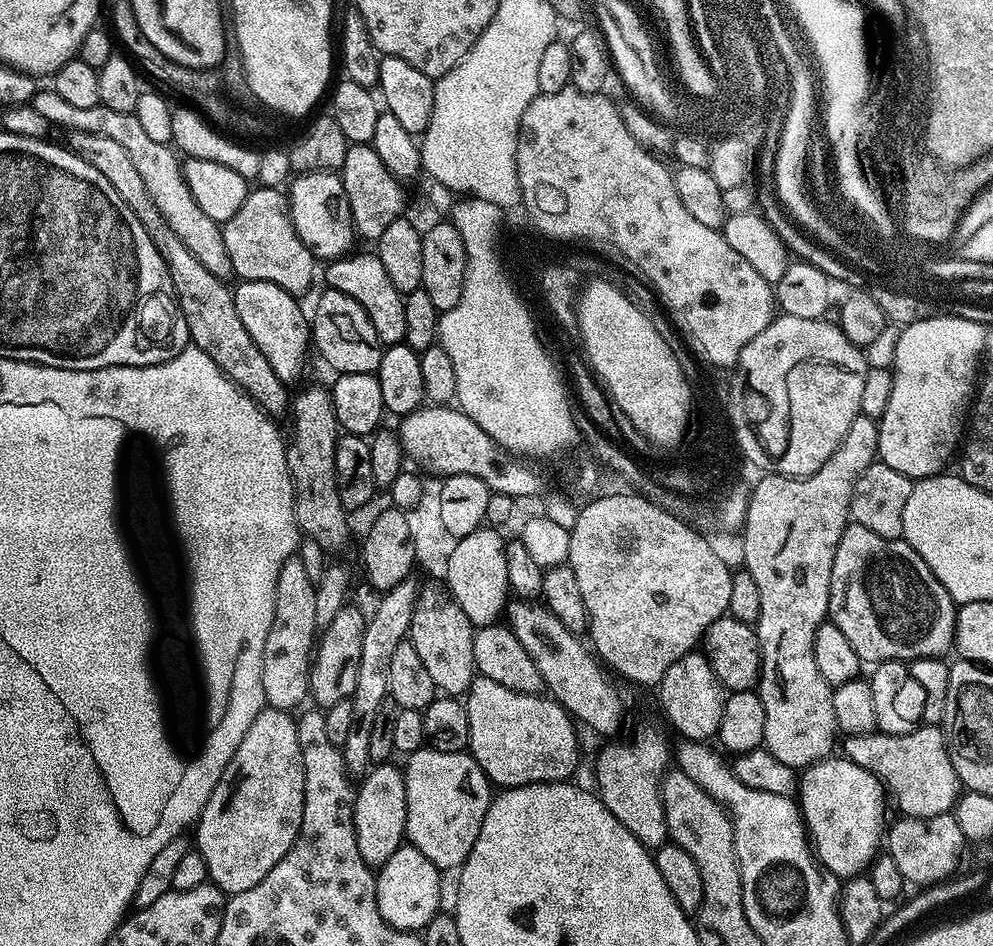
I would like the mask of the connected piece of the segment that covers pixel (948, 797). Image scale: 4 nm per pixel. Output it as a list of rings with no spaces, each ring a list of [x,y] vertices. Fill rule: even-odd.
[[[921,726],[901,736],[888,736],[877,730],[866,736],[849,736],[843,744],[843,755],[862,766],[862,770],[877,776],[887,795],[896,799],[905,817],[925,820],[938,814],[949,814],[955,809],[962,785],[954,770],[954,762],[950,762],[943,727]]]

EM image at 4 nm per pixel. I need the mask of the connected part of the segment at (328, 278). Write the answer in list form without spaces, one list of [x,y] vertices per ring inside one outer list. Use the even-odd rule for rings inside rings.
[[[375,251],[355,252],[331,261],[325,267],[328,268],[325,272],[323,269],[322,280],[323,276],[325,280],[323,283],[342,294],[350,294],[350,298],[354,298],[354,302],[358,302],[358,306],[362,306],[362,310],[366,310],[366,318],[370,318],[370,322],[374,326],[374,334],[378,334],[381,344],[387,346],[404,343],[406,334],[405,293],[400,292],[398,286],[394,286],[394,282],[390,282]]]

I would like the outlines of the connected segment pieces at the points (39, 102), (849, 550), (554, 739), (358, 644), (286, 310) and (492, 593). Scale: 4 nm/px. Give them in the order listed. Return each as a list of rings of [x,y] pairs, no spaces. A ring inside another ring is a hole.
[[[51,90],[37,91],[30,103],[34,110],[38,110],[38,114],[42,114],[42,118],[46,118],[49,126],[58,124],[66,130],[78,128],[87,132],[106,134],[106,138],[114,138],[114,142],[126,146],[135,168],[142,174],[142,182],[146,182],[146,191],[150,194],[150,198],[154,198],[154,206],[158,206],[162,218],[170,222],[170,230],[174,230],[174,234],[182,238],[186,250],[190,250],[190,254],[194,254],[194,258],[198,258],[198,262],[202,262],[202,266],[206,266],[210,274],[214,274],[225,282],[233,279],[230,254],[226,254],[223,227],[214,218],[209,218],[202,210],[202,206],[198,206],[198,202],[194,202],[194,196],[190,194],[190,188],[186,186],[181,157],[169,145],[152,141],[143,132],[136,115],[110,110],[104,104],[89,106],[85,110],[85,108],[73,106],[71,102],[65,102],[57,92]]]
[[[855,522],[849,523],[844,529],[842,538],[838,542],[838,550],[834,554],[834,566],[830,570],[830,598],[828,599],[828,616],[830,623],[838,626],[838,630],[842,630],[842,634],[846,634],[850,646],[854,646],[854,654],[858,654],[861,662],[868,666],[875,666],[883,662],[883,660],[902,660],[911,662],[913,660],[921,660],[926,656],[943,657],[944,651],[953,647],[956,638],[956,609],[958,605],[956,601],[950,598],[950,594],[946,590],[946,586],[942,586],[942,582],[938,582],[938,578],[934,578],[932,568],[926,566],[926,562],[908,545],[907,539],[899,538],[891,540],[890,538],[880,537],[872,530],[868,530],[866,526]]]
[[[477,675],[476,679],[472,681],[471,686],[469,686],[467,690],[466,707],[469,716],[469,740],[467,751],[476,759],[478,766],[482,766],[482,770],[493,785],[499,786],[501,789],[521,788],[527,784],[558,784],[573,779],[572,775],[575,774],[576,767],[580,764],[580,740],[576,737],[577,725],[574,723],[573,717],[569,716],[568,711],[565,710],[558,701],[553,700],[544,694],[506,690],[506,686],[498,686],[498,682],[494,682],[485,676]]]
[[[352,602],[345,603],[335,615],[332,623],[319,633],[318,643],[311,657],[311,669],[308,673],[308,687],[311,699],[316,699],[321,709],[333,708],[335,704],[343,704],[355,690],[358,677],[359,659],[362,657],[362,642],[366,612],[355,608]]]
[[[240,280],[237,285],[232,288],[232,297],[242,326],[246,326],[266,362],[274,366],[274,374],[278,374],[280,380],[291,382],[304,364],[304,351],[310,348],[310,320],[300,309],[301,301],[282,290],[282,286],[274,286],[274,282]]]
[[[481,526],[470,534],[459,537],[453,553],[449,556],[446,588],[456,599],[458,606],[462,606],[462,614],[470,618],[473,629],[497,623],[505,615],[504,595],[509,595],[510,592],[504,553],[505,543],[505,539],[495,527]]]

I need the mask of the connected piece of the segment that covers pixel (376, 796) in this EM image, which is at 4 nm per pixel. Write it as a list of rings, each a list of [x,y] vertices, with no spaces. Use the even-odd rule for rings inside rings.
[[[389,762],[386,764],[375,765],[364,777],[365,780],[357,787],[353,799],[353,824],[356,830],[356,841],[358,842],[359,853],[369,864],[369,867],[378,868],[387,861],[390,856],[398,849],[405,839],[405,820],[406,820],[406,790],[404,774],[399,765]]]

